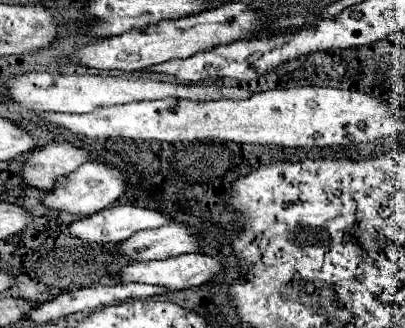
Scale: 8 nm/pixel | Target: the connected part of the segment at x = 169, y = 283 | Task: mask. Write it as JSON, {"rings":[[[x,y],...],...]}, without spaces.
{"rings":[[[182,254],[158,262],[134,262],[116,274],[116,282],[142,282],[168,290],[196,288],[220,272],[220,262],[204,254]]]}

